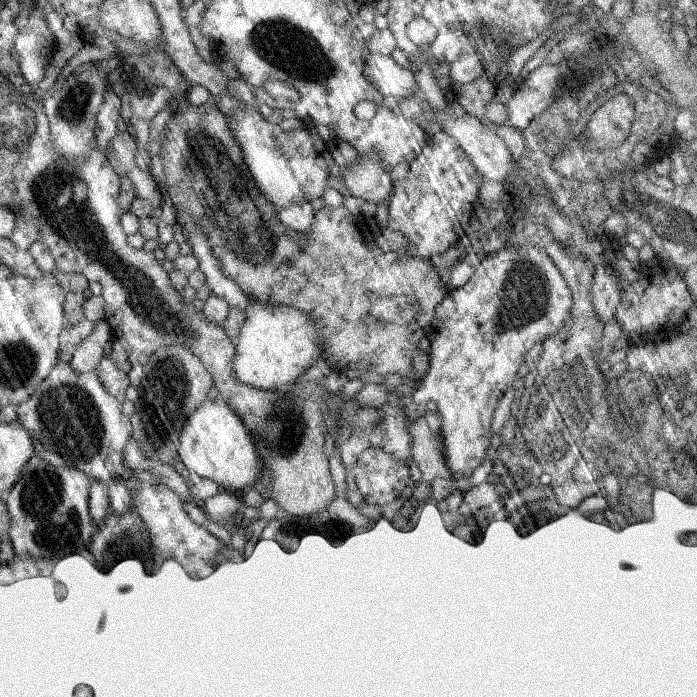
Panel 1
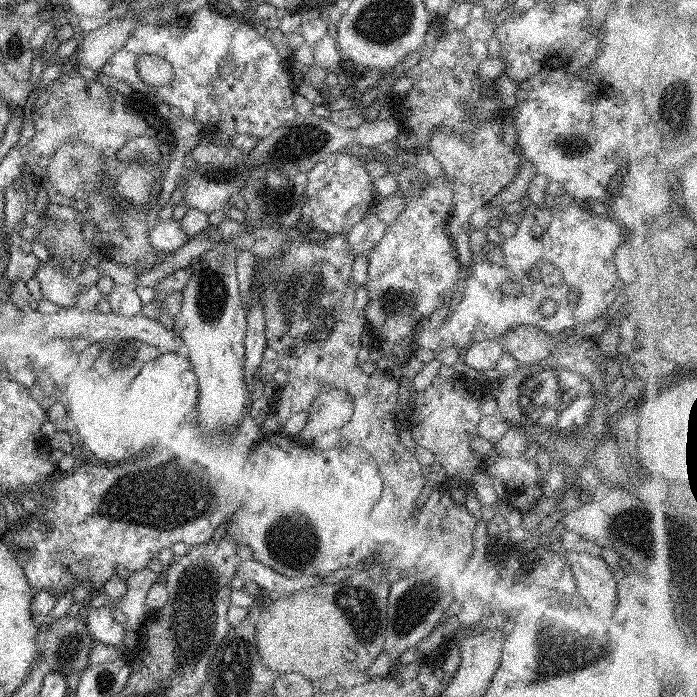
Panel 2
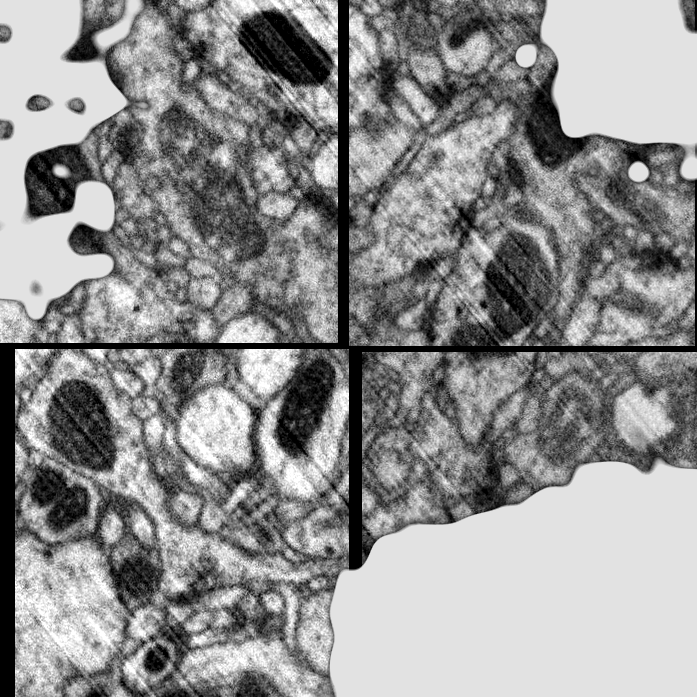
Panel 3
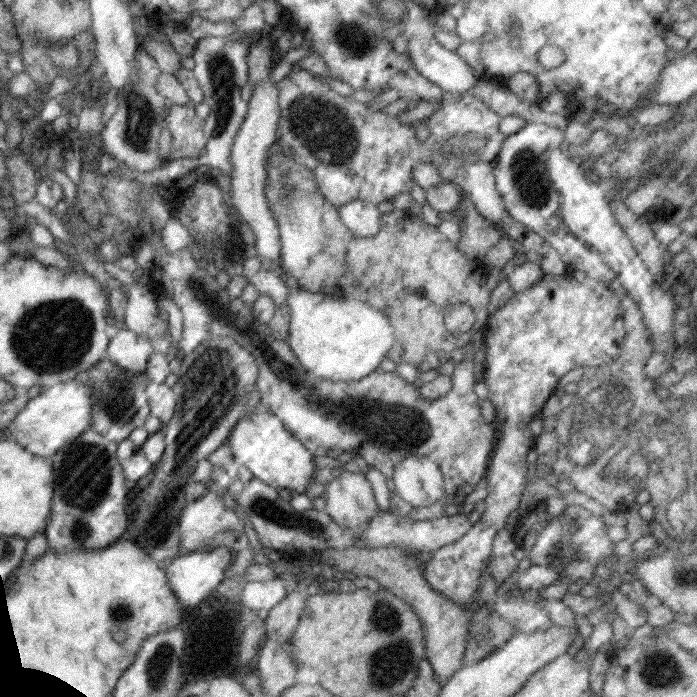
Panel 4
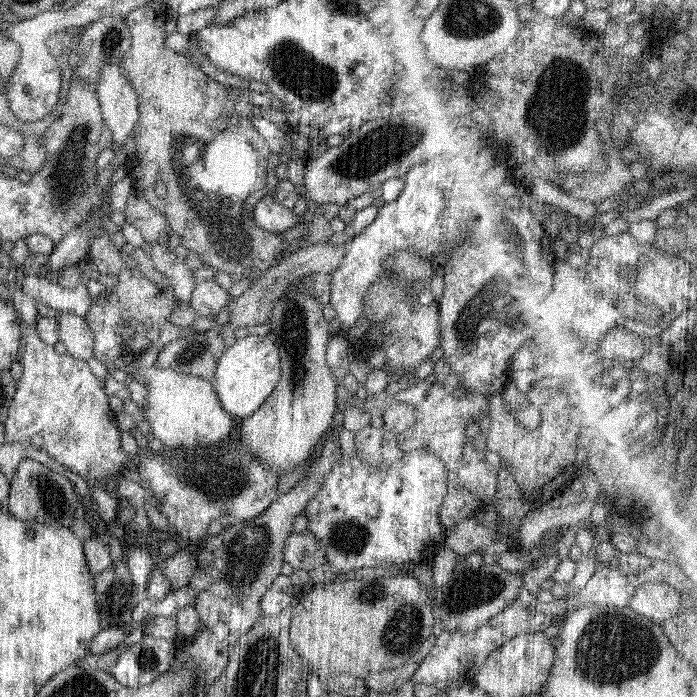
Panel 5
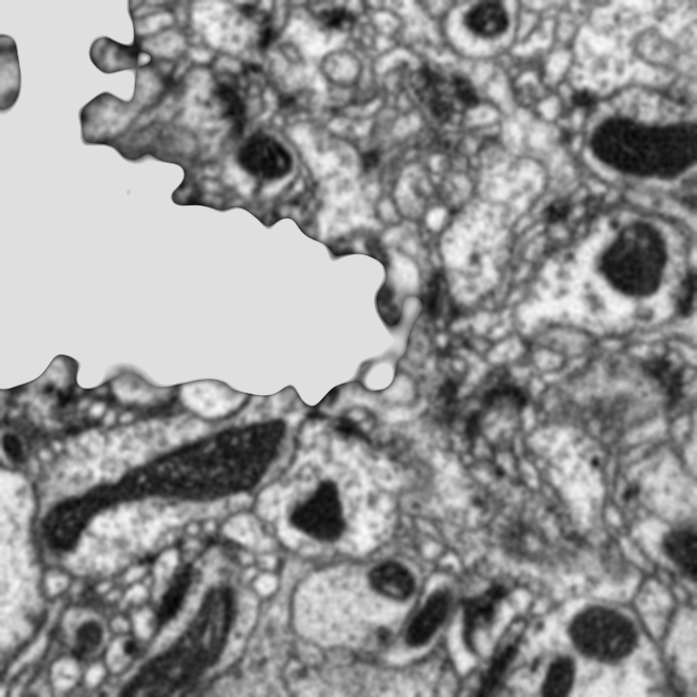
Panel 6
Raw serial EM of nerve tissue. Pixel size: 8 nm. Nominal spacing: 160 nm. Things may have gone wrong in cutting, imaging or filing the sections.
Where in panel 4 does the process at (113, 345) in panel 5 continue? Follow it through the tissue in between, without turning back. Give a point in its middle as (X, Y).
(382, 418)

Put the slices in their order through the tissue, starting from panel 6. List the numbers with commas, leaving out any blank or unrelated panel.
6, 2, 5, 3, 1, 4

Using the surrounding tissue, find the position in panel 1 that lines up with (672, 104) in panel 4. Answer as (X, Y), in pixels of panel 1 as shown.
(606, 86)

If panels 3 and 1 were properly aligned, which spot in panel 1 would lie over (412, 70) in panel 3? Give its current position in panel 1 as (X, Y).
(414, 73)

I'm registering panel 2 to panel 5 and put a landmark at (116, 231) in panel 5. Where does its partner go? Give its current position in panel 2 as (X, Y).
(33, 251)

